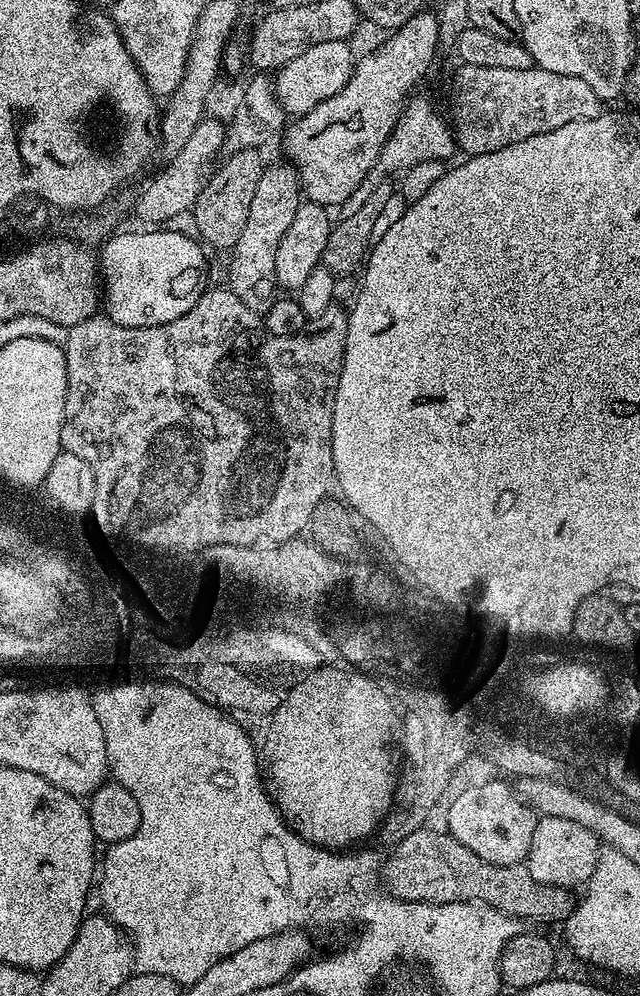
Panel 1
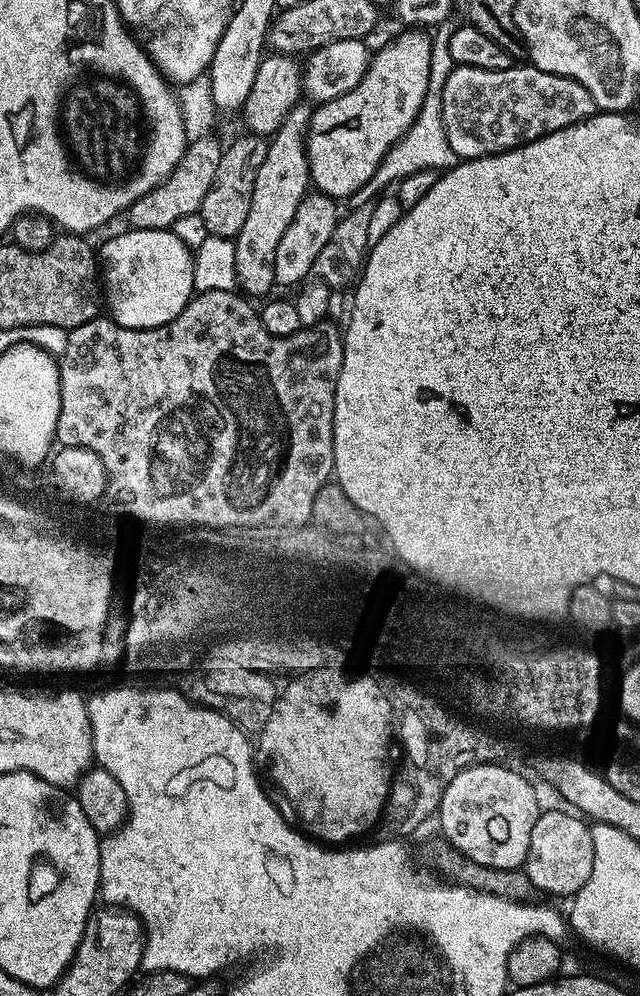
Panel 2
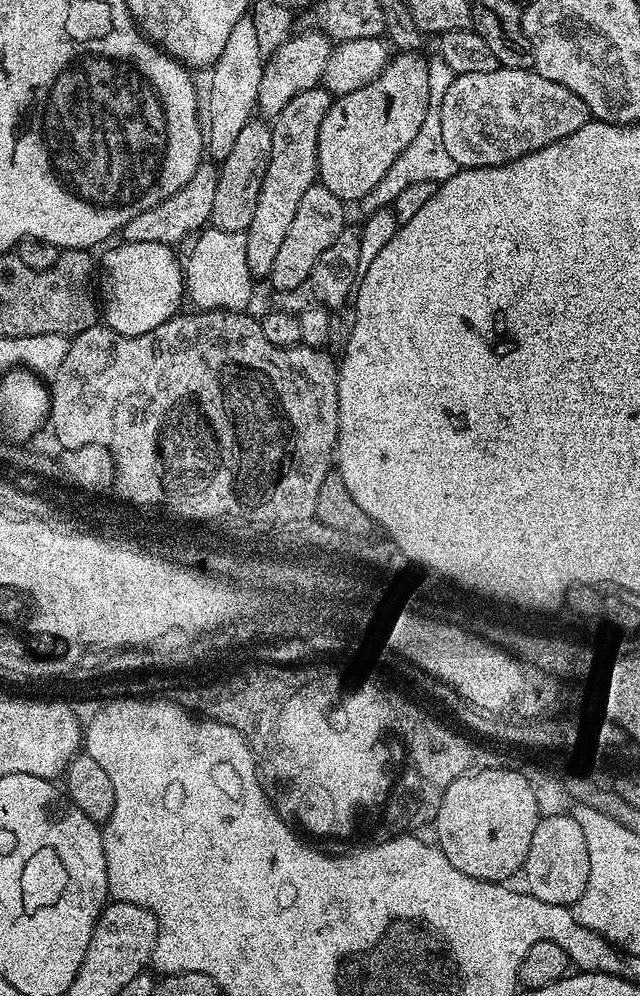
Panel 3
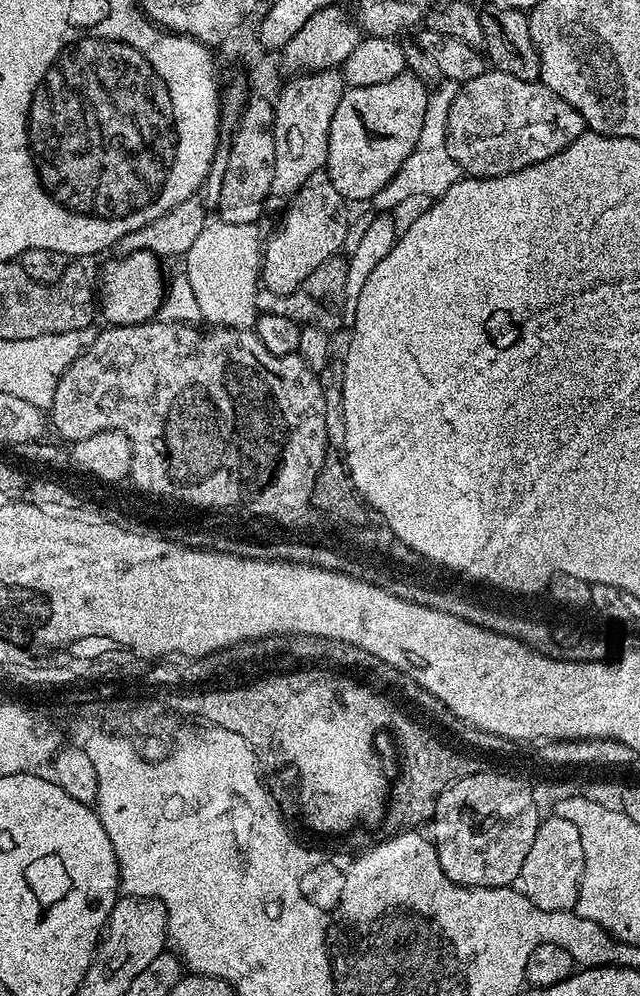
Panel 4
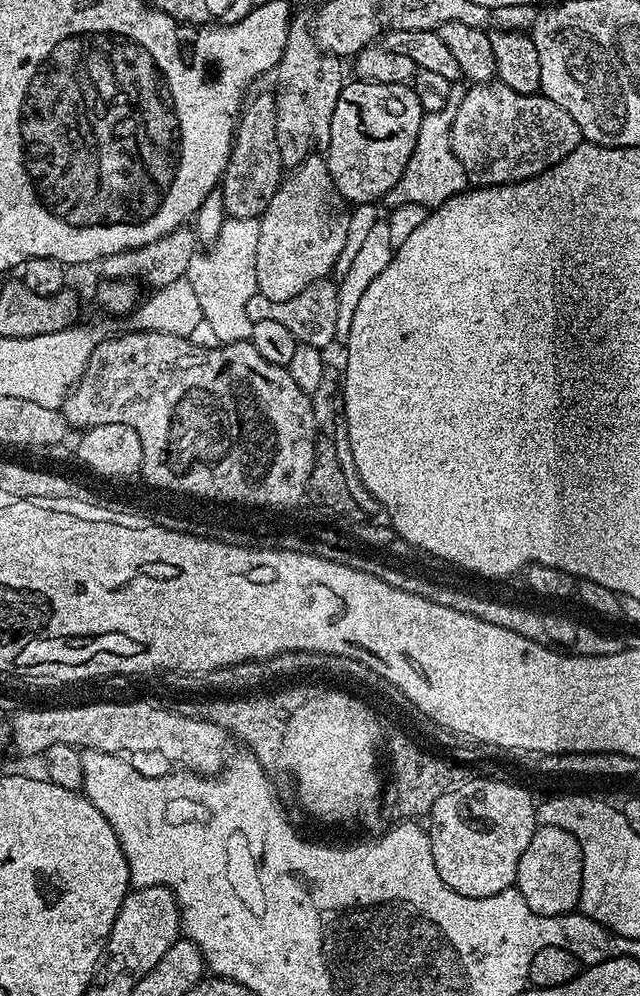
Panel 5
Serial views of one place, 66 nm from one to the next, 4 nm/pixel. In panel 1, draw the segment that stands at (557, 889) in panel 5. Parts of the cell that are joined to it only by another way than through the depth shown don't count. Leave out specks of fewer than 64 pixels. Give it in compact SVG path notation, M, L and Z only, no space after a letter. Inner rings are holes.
M540 816L536 821L534 838L530 842L526 866L538 882L572 890L575 884L587 885L588 879L594 874L596 863L600 861L601 851L602 844L598 837L590 830L578 826L578 822Z

